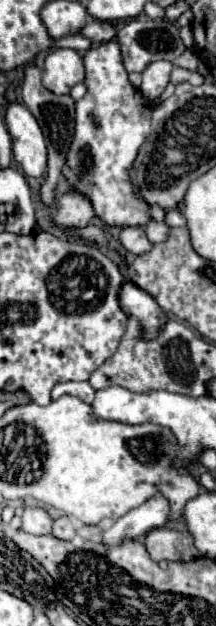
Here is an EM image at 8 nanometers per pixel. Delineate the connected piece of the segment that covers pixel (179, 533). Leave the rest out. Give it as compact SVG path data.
M154 528L144 536L144 544L154 562L160 560L188 562L200 556L198 548L194 548L194 540L190 540L190 532L186 530Z

